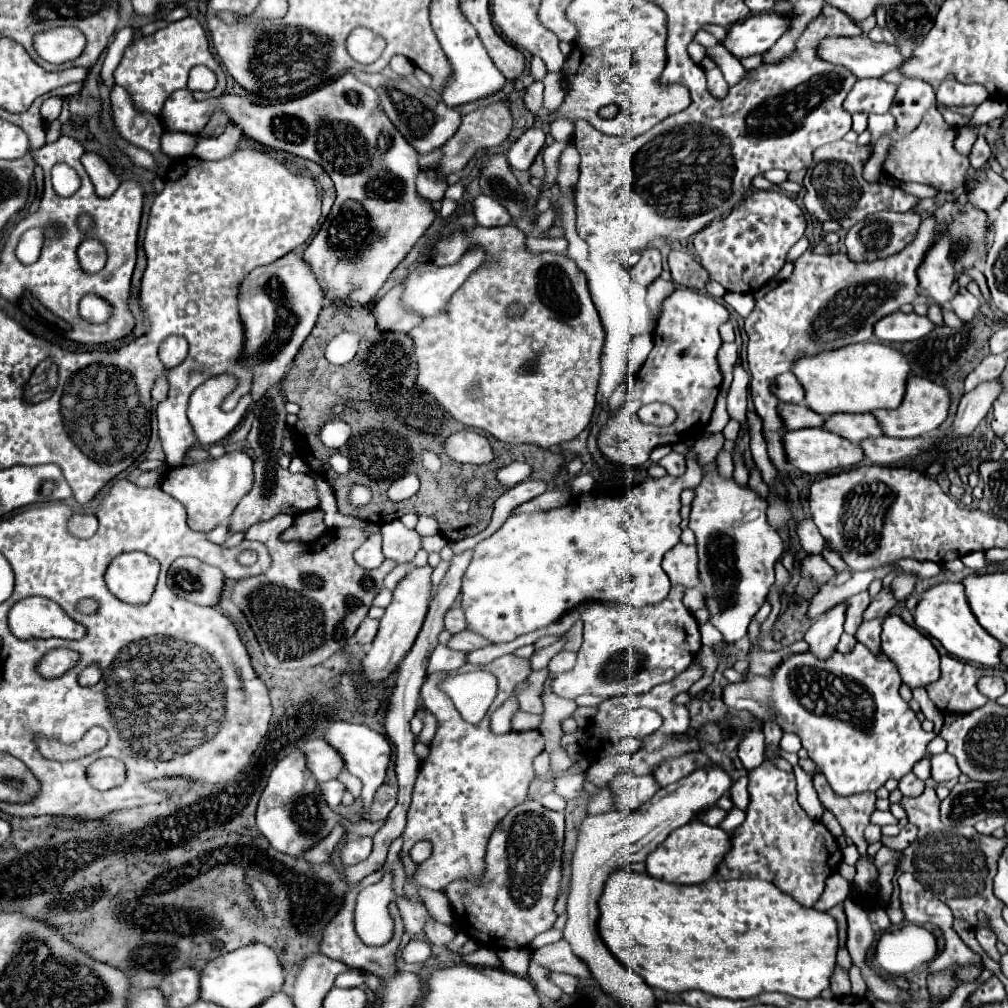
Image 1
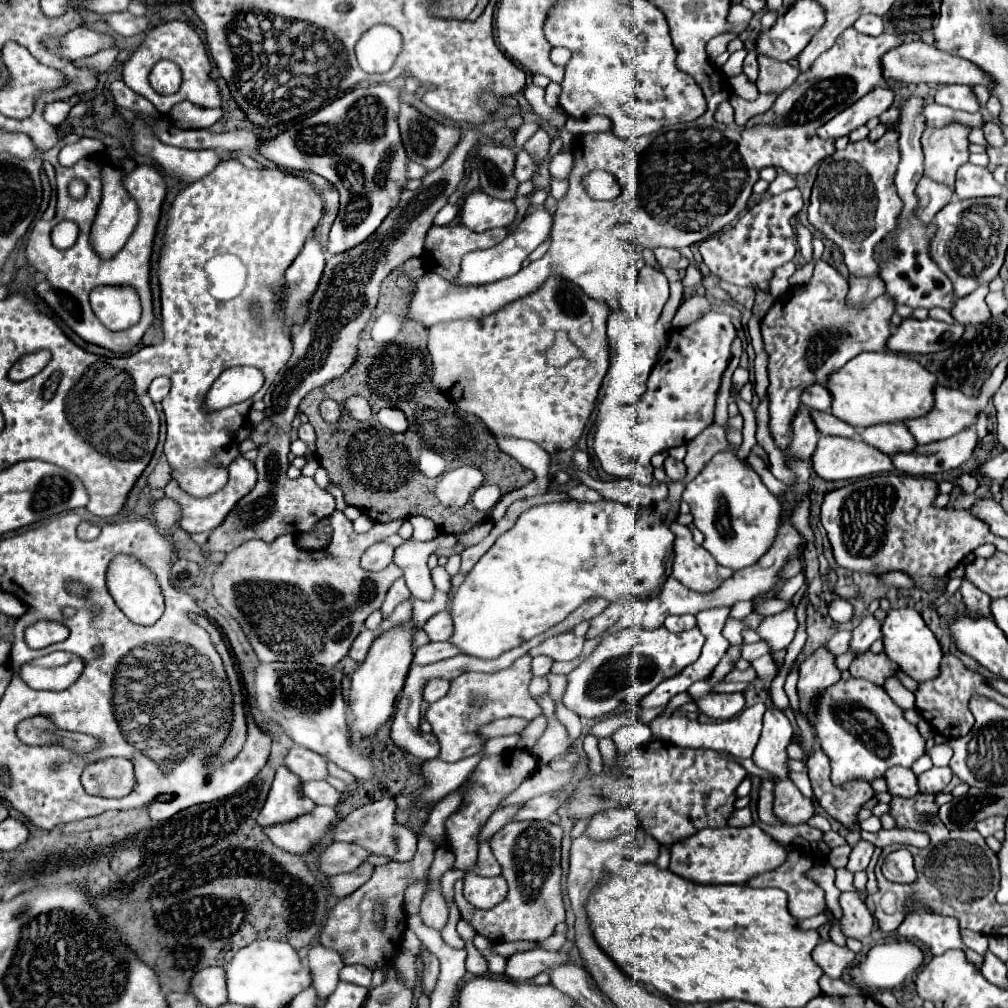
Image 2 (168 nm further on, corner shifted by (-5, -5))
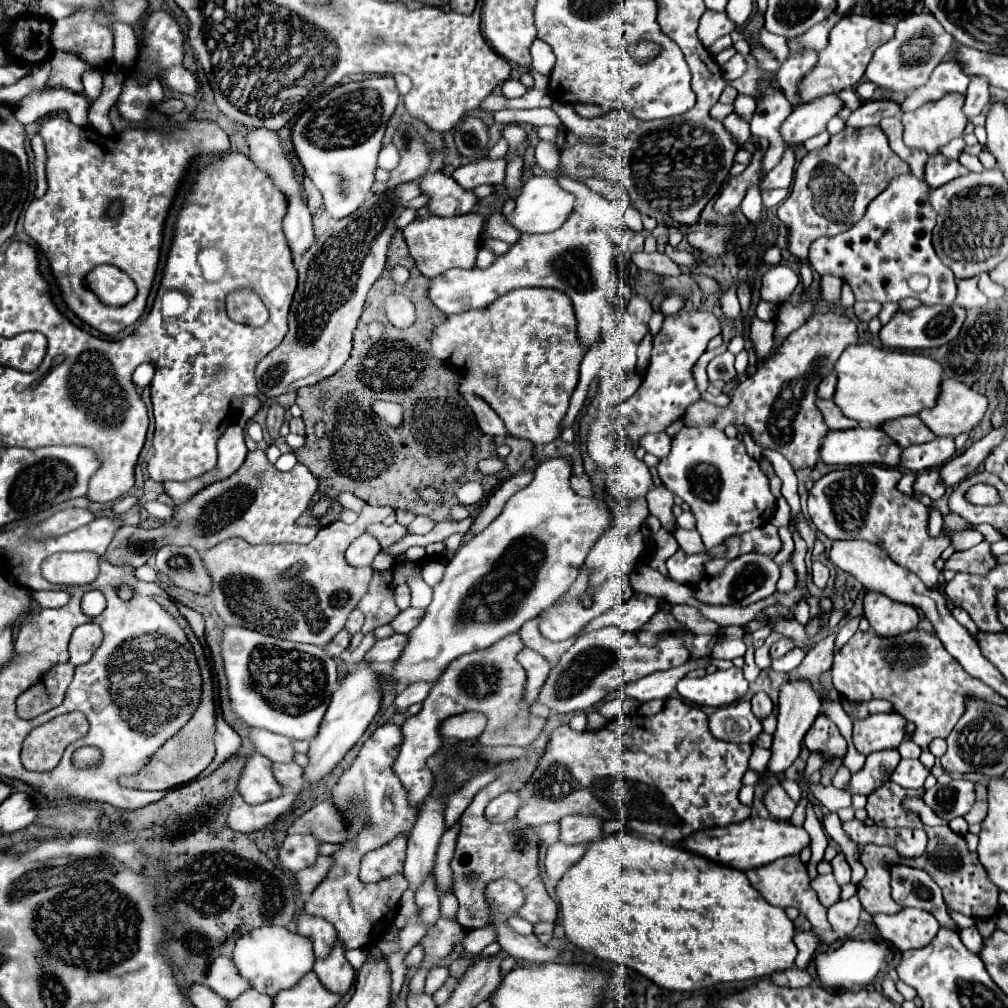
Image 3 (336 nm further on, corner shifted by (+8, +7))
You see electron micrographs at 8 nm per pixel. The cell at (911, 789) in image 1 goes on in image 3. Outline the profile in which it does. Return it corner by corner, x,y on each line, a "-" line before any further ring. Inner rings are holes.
881,750
881,752
869,754
865,766
851,776
845,790
849,794
865,794
865,796
871,794
875,788
889,782
891,772
899,764
899,760
901,756
897,750

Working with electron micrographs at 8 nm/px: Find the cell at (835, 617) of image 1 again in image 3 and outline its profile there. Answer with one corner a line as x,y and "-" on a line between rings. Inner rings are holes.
783,682
779,688
779,716
777,716
777,730
773,734
773,746
771,746
771,760
767,764
767,770
763,772
763,780
781,776
801,754
801,742
815,722
817,714
821,710
821,700
817,692
811,688
811,684
789,684

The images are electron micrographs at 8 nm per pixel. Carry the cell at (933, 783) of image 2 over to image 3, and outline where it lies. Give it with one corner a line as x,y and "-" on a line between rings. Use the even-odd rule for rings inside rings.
901,760
891,774
891,780
903,788
921,788
929,770
919,760

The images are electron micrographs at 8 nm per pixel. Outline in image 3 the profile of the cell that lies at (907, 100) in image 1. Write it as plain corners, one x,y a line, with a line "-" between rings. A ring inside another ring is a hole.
897,176
895,182
887,186
875,202
869,204
865,216
851,226
851,230
845,230
843,234
831,236
831,238
819,238
811,242
809,248
809,264
823,276
831,274
847,282
855,294
855,300
875,300
875,302
899,302
903,298
917,298
925,306
953,306
955,294
957,294
957,282
953,272
939,262
933,244
931,244
931,232
935,226
935,210
929,204
929,186
923,180
917,180
915,176

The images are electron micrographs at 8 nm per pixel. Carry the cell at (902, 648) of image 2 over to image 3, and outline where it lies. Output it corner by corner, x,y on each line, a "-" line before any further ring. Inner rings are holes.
867,590
863,596
863,612
871,628
879,636
897,636
917,628
919,612
911,604
895,602
881,592

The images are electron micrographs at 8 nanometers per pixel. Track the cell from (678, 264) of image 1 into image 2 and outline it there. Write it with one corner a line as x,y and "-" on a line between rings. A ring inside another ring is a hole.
656,248
654,256
656,256
656,260
660,262
662,268
686,270
690,266
690,260
686,256
682,256
678,250
672,250
672,248

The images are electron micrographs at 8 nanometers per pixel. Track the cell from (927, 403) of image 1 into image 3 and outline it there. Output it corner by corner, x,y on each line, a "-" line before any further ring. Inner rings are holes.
945,378
941,388
943,392
937,400
937,406
931,410
923,410
919,418
937,436
955,438
963,432
971,432
987,412
987,398
953,378

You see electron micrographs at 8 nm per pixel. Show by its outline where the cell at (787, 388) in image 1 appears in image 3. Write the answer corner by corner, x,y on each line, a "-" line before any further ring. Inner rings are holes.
835,374
825,376
825,378
821,380
821,384
819,384
819,398
833,398
833,394
835,394
835,386
837,386
837,378
835,378

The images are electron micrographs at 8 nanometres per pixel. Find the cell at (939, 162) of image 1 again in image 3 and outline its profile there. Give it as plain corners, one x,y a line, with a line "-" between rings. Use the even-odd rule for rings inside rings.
947,94
941,100
923,104
915,112
903,114
901,120
903,120
903,126
905,126
905,134
903,134
905,144
909,148
921,148
927,154
937,154
939,148
945,146
949,140
963,136
963,130
965,130
965,124
967,124
967,116
963,114
963,102
965,102
963,94

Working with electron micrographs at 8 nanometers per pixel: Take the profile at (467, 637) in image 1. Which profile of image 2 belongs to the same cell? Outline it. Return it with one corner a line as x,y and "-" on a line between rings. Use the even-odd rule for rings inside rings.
430,642
422,648
416,648
414,664
432,664
432,662
440,662
444,658
454,658
458,654
460,654
460,650
456,650
456,646
452,646
450,642

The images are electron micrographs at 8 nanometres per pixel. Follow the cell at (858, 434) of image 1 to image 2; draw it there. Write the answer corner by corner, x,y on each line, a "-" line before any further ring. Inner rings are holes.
900,422
868,426
862,430
860,436
862,436
862,442
876,446
880,452
890,454
890,456
896,452
910,452
916,446
912,434

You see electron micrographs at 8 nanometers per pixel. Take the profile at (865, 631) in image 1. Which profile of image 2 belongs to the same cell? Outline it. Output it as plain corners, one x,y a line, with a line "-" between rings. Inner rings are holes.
838,630
836,634
834,634
834,640
828,644
836,654
844,654
844,652
848,652
848,648
850,648
850,632
848,630

